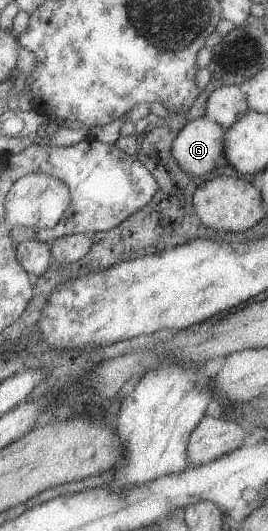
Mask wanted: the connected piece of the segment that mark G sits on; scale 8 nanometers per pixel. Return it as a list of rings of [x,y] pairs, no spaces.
[[[207,115],[194,119],[190,121],[181,133],[179,133],[178,138],[174,141],[173,153],[175,159],[179,162],[179,165],[191,173],[191,175],[205,175],[205,173],[211,173],[213,169],[217,169],[219,165],[219,157],[225,155],[226,151],[226,128],[224,128],[220,123],[215,120],[209,119]]]

